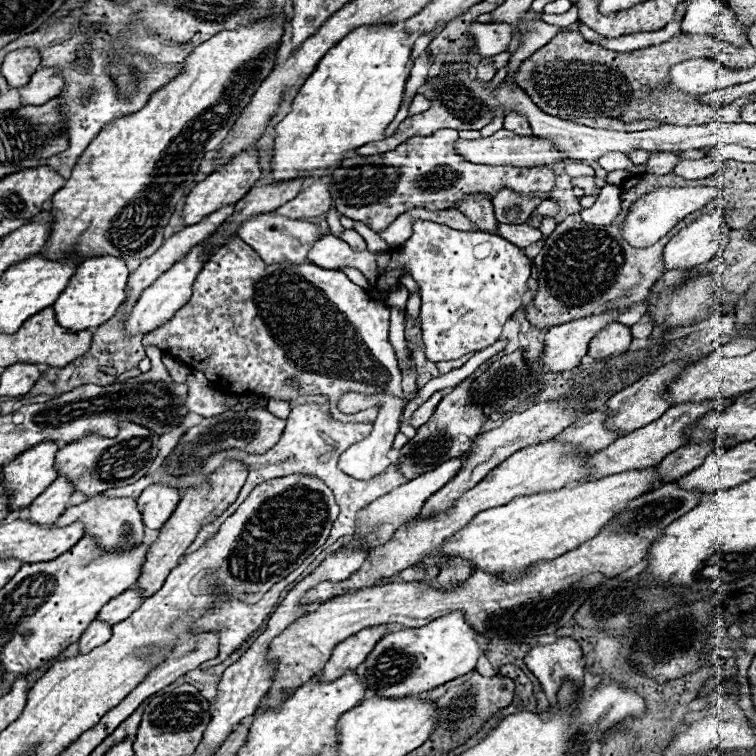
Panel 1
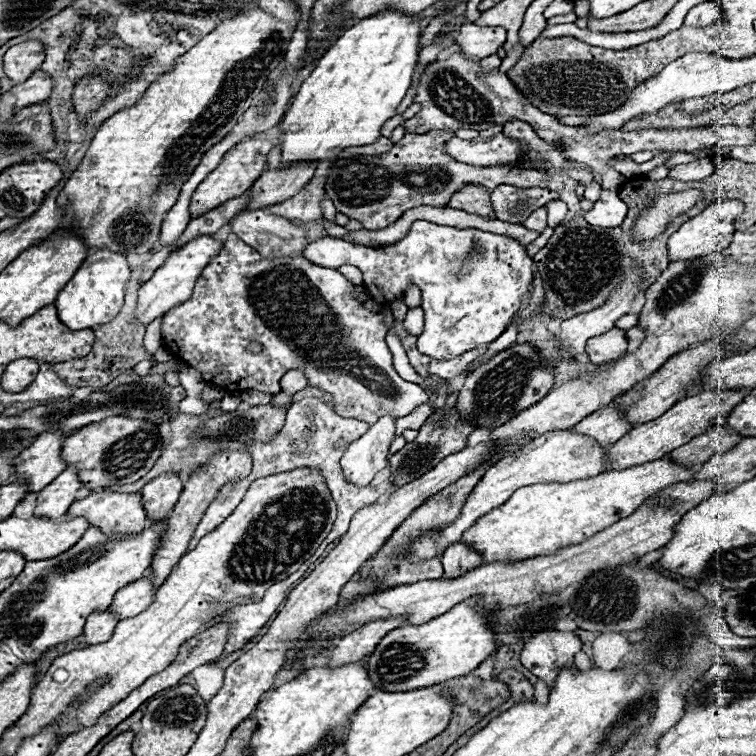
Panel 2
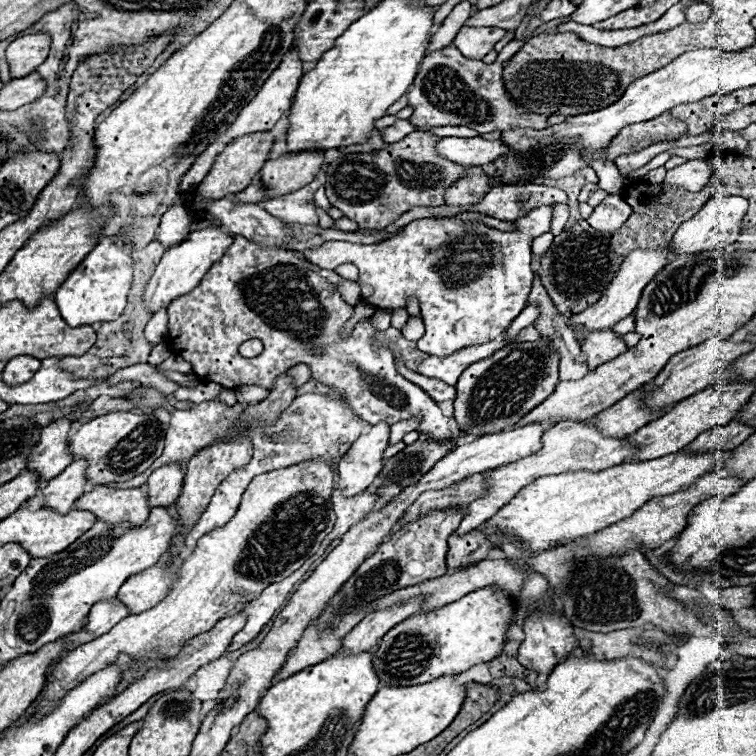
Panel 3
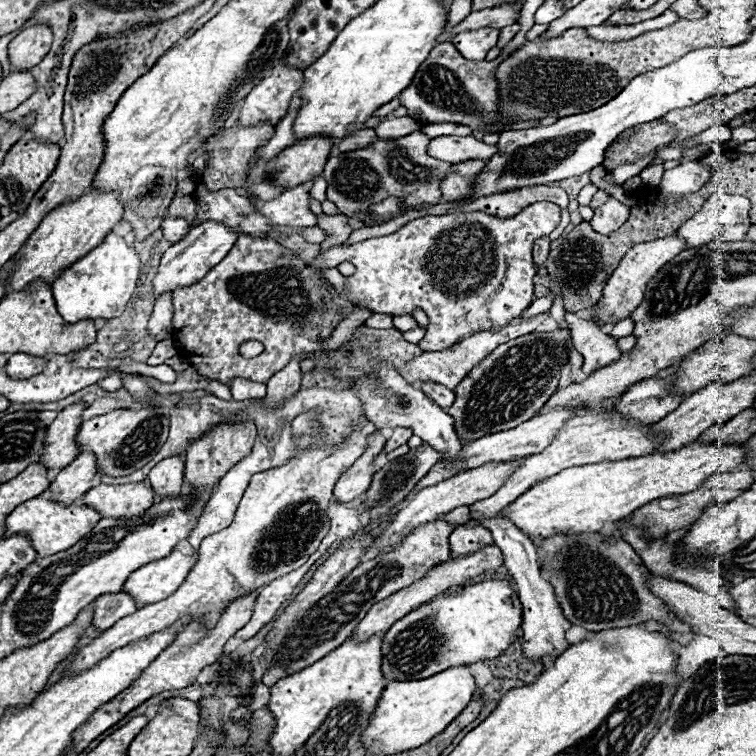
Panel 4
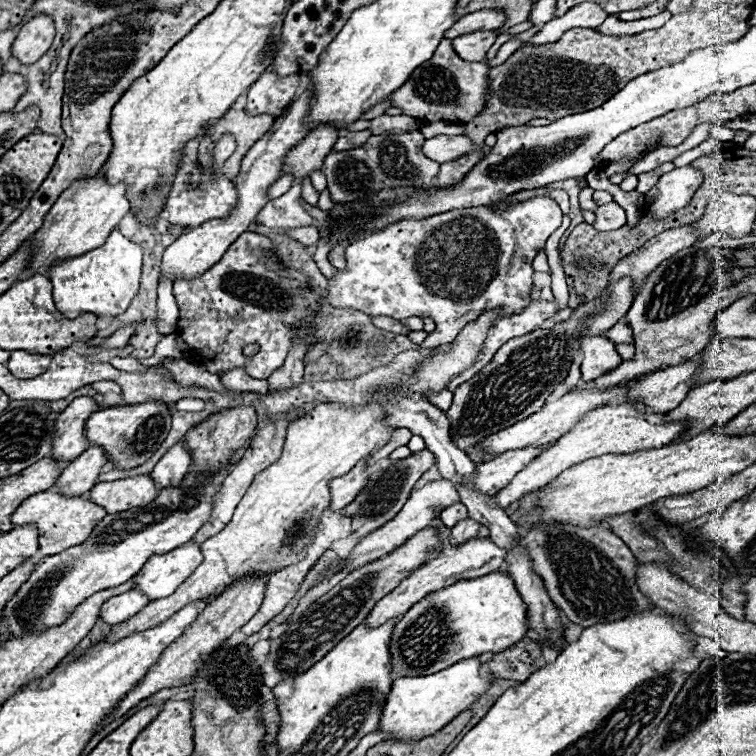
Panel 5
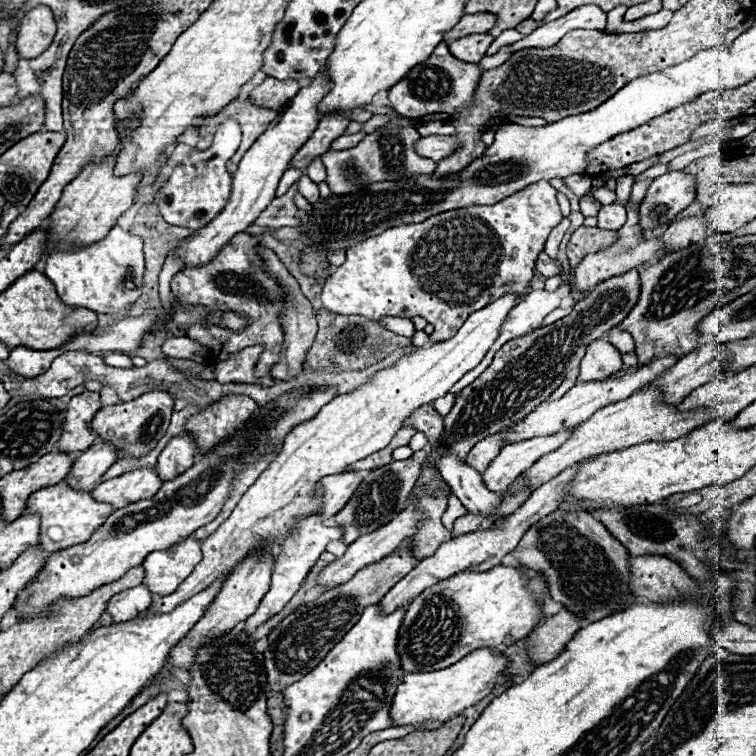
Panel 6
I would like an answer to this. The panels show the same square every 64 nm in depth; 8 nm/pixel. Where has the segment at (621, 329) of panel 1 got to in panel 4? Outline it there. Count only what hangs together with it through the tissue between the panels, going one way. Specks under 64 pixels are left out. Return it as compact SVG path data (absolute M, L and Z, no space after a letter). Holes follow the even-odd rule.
M566 312L564 318L572 325L572 340L576 350L584 356L582 370L586 376L616 362L622 356L616 340L602 332L598 326L586 322L574 313Z

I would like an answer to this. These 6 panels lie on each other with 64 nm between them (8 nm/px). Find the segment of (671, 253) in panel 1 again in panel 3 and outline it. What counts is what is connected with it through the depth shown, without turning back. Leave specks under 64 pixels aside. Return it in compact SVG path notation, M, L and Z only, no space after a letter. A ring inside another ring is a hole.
M712 196L702 210L680 224L672 238L672 246L676 254L694 254L694 252L704 252L704 250L714 250L714 248L724 248L736 242L736 236L742 232L742 218L744 212L748 210L748 200L742 196Z

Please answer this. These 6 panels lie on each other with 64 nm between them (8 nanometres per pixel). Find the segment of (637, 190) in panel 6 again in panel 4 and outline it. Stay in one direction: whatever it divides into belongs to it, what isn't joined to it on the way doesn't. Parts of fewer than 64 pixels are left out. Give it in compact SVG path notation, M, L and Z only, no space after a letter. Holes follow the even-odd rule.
M656 164L656 166L652 166L652 168L642 170L642 172L640 172L640 178L642 178L642 184L644 184L644 186L654 188L654 186L658 186L658 184L660 184L662 174L664 174L662 164Z

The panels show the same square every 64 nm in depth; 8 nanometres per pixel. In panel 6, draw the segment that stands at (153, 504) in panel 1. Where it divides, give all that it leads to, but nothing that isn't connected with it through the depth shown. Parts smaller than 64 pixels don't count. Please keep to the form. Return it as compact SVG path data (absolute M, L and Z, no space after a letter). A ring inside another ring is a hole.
M182 432L174 436L158 456L158 464L156 464L158 476L164 482L172 480L172 476L178 476L188 466L192 466L196 452L198 452L198 444L192 434Z

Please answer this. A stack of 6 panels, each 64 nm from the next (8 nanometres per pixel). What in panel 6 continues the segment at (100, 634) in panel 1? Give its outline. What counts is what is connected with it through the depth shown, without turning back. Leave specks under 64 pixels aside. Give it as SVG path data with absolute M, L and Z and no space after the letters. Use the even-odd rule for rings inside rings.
M138 584L136 588L128 588L124 592L118 592L108 600L108 612L114 620L128 620L148 608L152 604L152 592L146 584Z

